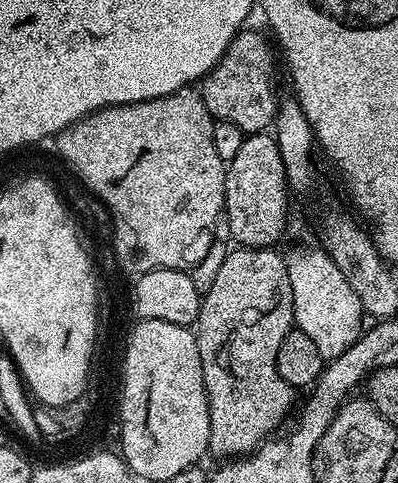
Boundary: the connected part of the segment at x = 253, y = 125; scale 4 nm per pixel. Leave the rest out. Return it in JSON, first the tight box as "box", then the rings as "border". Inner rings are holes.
{"box":[200,30,278,135],"border":[[[250,30],[238,32],[220,61],[200,83],[204,105],[215,120],[228,120],[246,135],[265,132],[273,124],[278,104],[278,96],[276,97],[272,83],[272,49],[260,32]]]}

